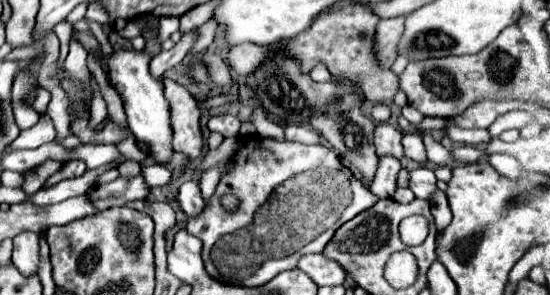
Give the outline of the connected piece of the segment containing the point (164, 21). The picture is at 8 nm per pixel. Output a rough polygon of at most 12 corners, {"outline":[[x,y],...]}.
{"outline":[[176,16],[160,18],[156,40],[162,42],[178,30]]}

